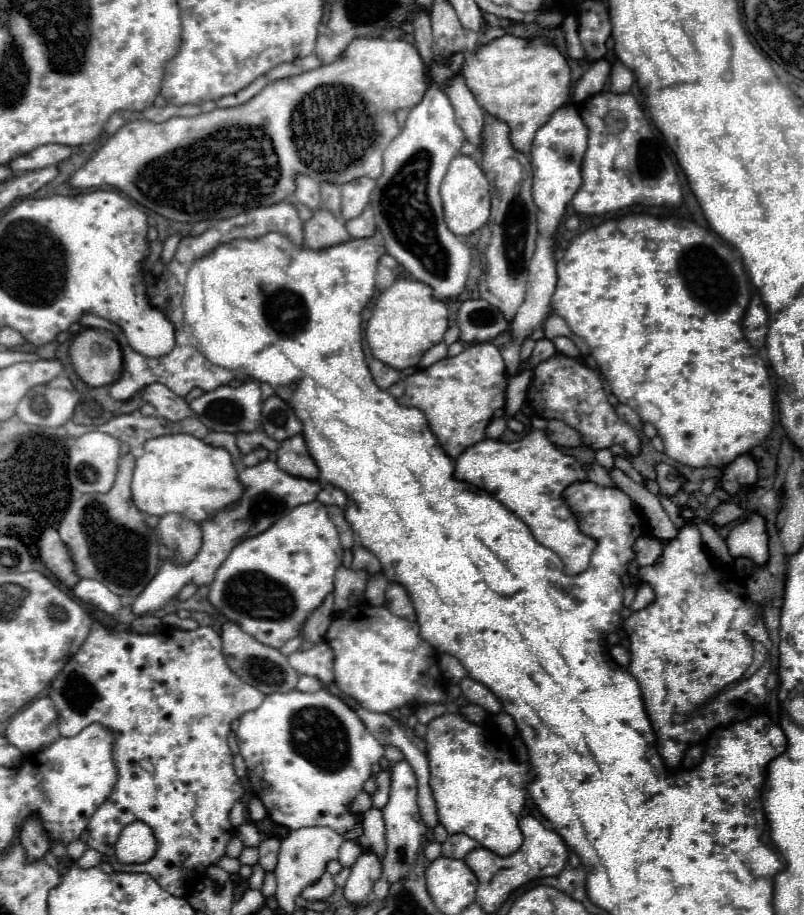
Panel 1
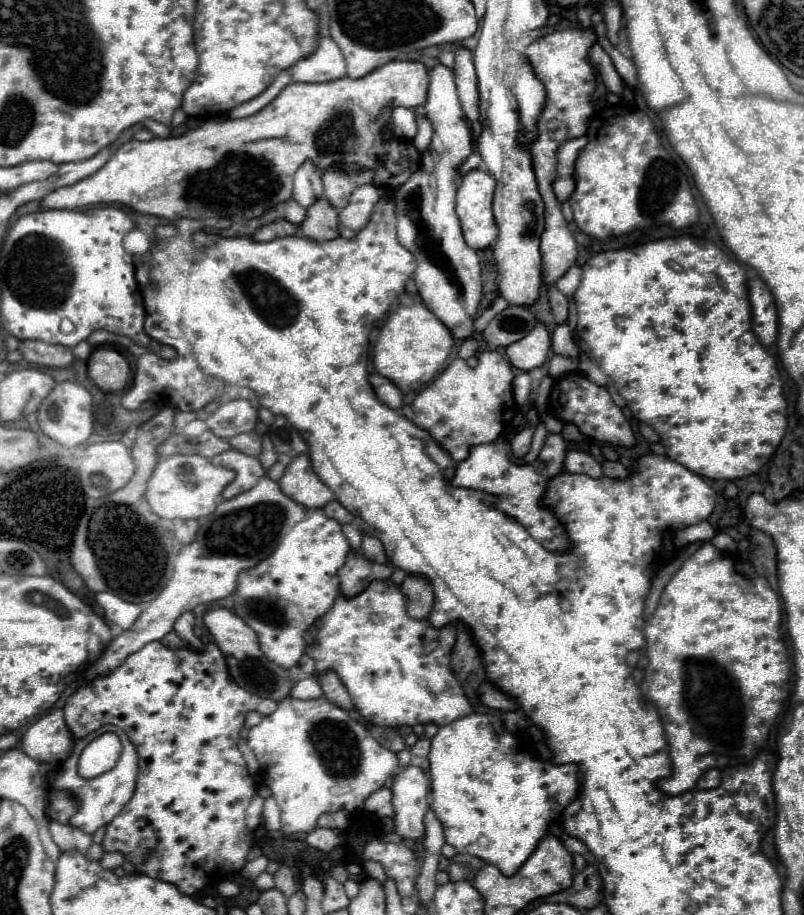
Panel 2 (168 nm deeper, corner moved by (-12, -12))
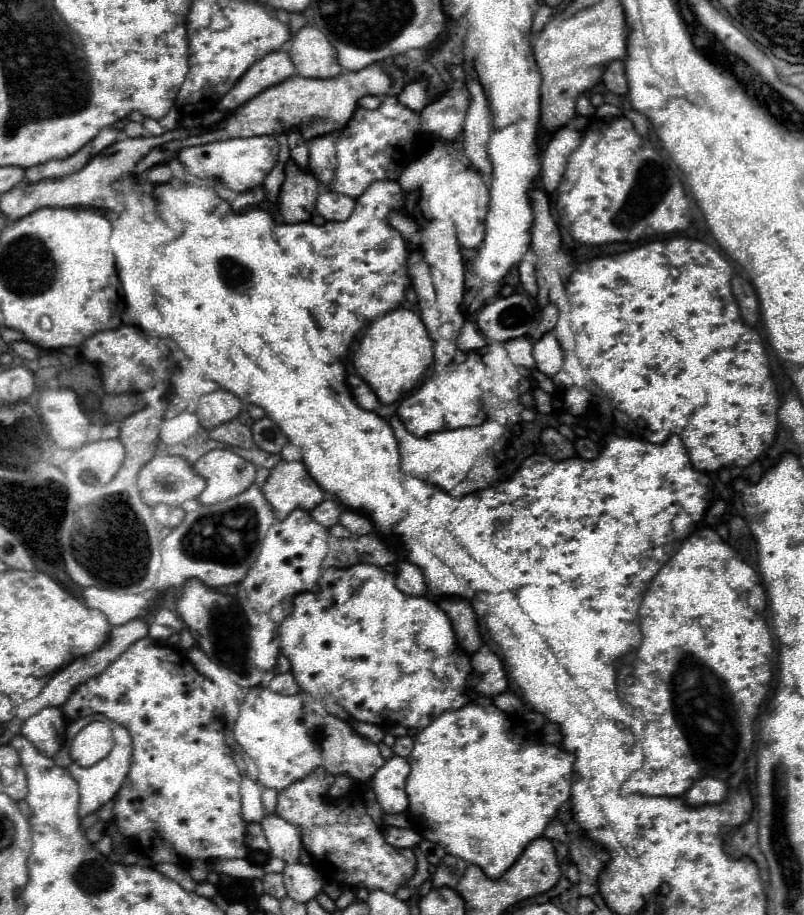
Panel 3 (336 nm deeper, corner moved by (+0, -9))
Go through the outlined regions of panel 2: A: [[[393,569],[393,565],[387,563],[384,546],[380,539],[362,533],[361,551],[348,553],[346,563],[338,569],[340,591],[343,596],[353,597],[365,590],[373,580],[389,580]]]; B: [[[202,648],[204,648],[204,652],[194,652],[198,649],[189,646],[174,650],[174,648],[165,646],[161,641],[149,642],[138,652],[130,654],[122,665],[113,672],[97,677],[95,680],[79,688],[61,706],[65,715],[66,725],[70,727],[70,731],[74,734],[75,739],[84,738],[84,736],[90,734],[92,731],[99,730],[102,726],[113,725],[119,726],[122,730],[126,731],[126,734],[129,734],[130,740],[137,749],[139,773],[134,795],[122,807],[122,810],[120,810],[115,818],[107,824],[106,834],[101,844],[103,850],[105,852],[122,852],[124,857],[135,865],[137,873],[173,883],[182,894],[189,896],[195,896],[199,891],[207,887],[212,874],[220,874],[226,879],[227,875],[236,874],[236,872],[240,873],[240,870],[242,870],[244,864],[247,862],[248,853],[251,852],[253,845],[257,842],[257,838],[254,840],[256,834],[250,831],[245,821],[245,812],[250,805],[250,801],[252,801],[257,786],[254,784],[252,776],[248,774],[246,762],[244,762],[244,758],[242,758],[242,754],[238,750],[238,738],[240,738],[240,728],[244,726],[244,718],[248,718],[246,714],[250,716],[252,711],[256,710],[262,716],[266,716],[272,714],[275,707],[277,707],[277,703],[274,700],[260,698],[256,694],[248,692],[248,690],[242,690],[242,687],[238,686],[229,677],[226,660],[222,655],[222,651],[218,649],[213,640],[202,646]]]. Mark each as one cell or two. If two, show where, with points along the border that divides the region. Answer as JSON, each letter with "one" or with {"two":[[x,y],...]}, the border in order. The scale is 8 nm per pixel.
{"A":{"two":[[360,552],[373,561],[387,563]]},"B":"one"}

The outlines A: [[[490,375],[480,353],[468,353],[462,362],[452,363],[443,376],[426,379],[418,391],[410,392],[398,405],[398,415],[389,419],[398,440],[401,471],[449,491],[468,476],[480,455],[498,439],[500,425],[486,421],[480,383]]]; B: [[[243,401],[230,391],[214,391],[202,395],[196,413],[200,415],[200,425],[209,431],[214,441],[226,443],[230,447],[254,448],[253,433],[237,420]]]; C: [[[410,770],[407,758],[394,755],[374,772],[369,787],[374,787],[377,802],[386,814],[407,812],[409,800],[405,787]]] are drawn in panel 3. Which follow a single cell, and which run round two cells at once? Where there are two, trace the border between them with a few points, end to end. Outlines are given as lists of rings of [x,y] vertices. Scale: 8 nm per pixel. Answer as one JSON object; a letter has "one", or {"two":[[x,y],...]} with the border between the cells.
{"A":{"two":[[398,414],[405,427],[420,437],[438,430],[476,426],[486,421]]},"B":{"two":[[236,420],[218,424],[209,431]]},"C":"one"}

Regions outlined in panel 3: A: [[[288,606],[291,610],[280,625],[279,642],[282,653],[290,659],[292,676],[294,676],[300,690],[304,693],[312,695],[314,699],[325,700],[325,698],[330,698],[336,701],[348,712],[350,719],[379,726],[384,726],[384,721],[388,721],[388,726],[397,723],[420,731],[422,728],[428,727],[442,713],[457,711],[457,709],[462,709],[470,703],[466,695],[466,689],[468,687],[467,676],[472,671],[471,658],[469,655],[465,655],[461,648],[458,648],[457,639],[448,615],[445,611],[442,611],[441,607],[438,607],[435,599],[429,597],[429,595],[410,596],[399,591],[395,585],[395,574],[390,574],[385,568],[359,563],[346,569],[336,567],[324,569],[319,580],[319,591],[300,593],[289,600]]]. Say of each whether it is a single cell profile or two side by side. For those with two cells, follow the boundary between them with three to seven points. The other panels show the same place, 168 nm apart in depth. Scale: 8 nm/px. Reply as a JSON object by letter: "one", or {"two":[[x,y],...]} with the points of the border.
{"A":"one"}

